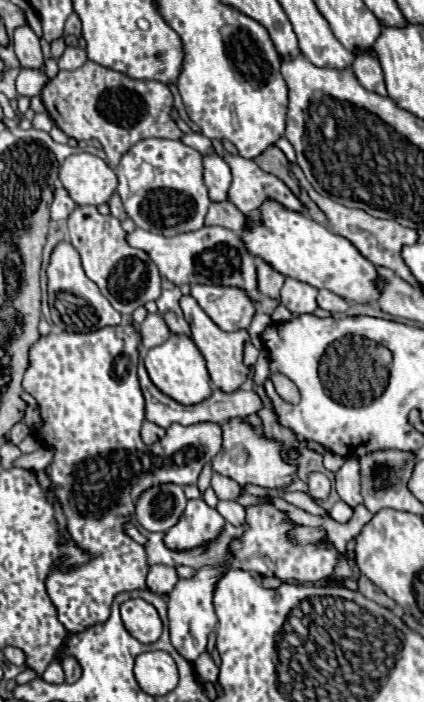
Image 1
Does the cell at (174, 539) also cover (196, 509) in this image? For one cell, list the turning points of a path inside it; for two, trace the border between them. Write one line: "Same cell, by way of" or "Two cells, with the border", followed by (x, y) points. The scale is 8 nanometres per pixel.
Same cell, by way of (196, 533)

